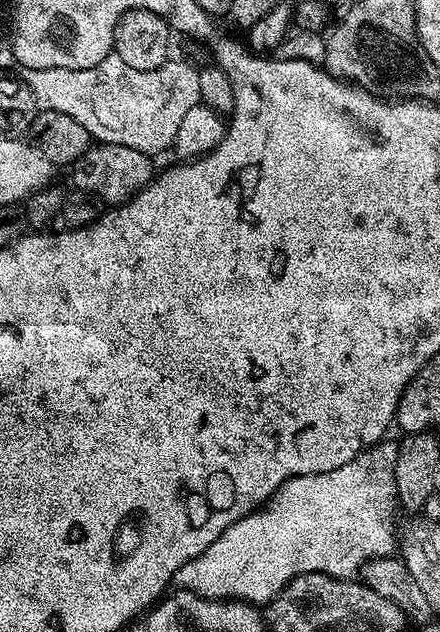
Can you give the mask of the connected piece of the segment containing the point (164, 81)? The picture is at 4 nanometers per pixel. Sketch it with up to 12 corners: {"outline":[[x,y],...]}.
{"outline":[[23,69],[40,110],[148,155],[200,104],[199,69]]}

